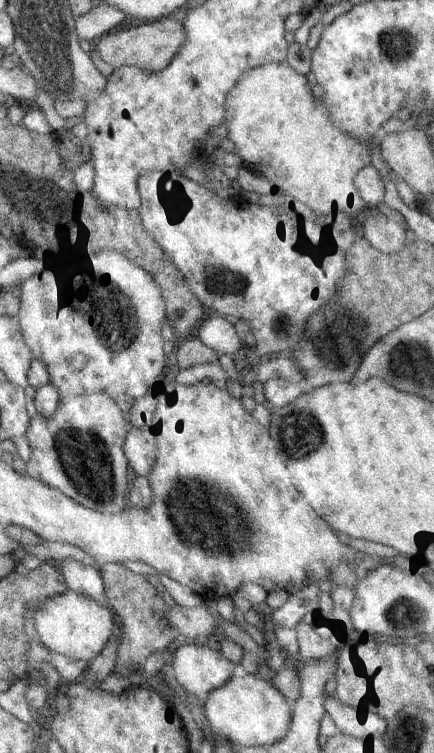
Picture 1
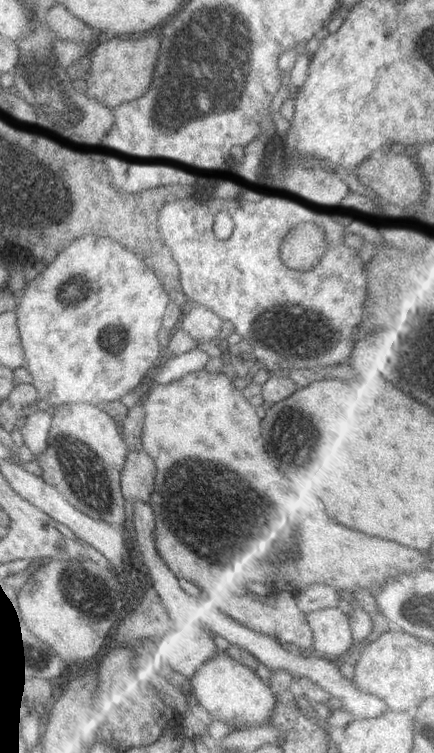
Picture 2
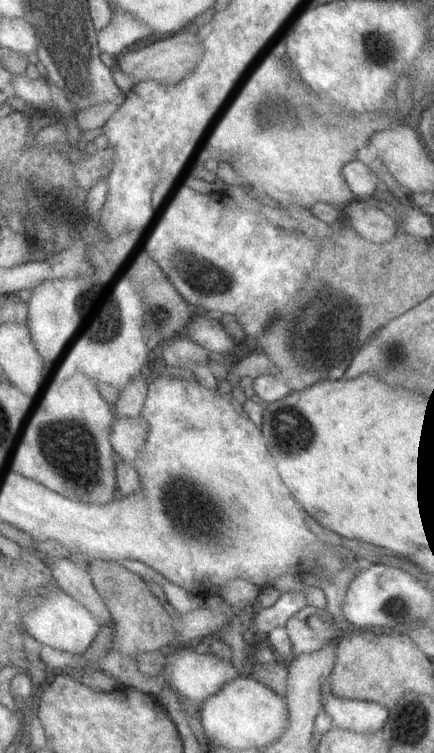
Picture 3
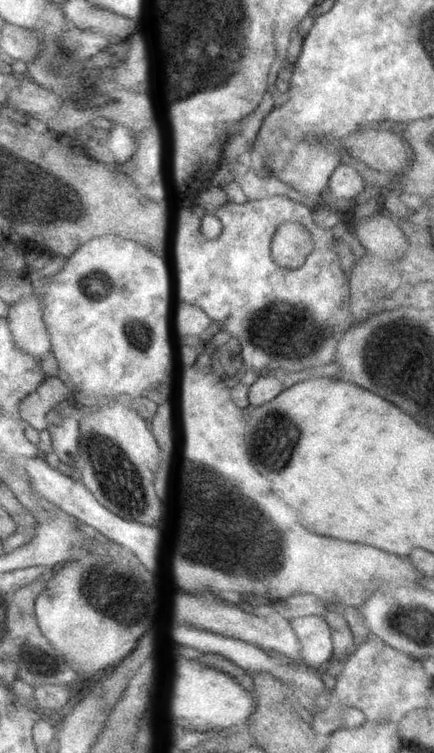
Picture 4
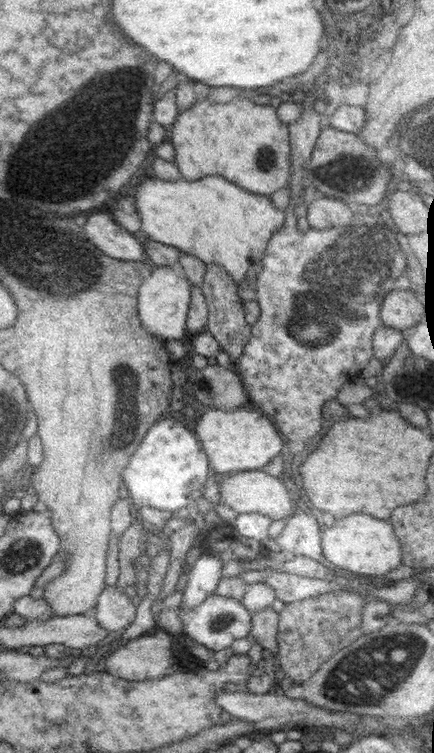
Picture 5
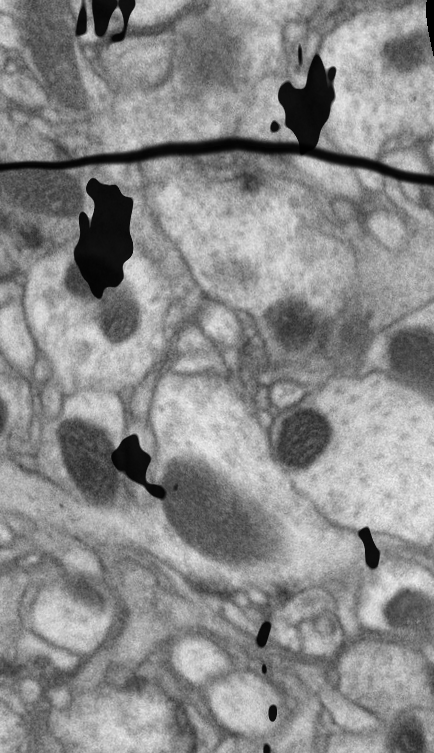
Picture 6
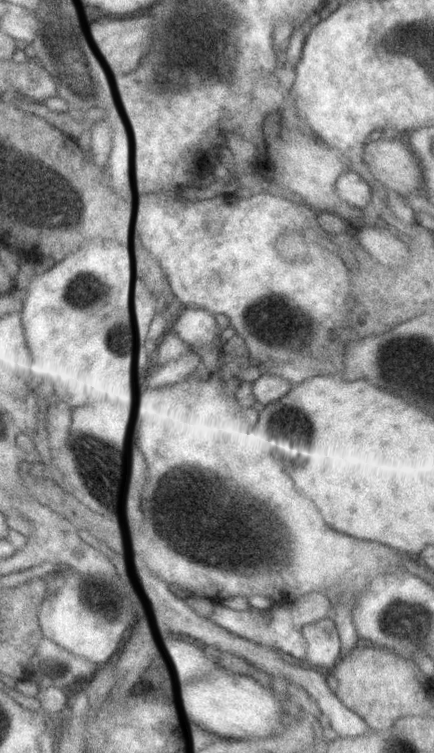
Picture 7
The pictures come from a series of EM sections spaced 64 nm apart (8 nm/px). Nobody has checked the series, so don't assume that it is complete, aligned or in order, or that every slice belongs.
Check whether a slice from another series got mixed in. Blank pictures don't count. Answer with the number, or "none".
5

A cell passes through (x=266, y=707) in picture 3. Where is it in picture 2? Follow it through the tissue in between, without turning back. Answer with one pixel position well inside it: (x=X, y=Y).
(x=230, y=692)

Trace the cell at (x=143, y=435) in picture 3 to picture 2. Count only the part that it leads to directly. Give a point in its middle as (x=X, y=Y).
(x=137, y=482)

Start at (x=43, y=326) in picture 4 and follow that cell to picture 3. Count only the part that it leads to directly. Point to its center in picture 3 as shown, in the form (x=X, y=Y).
(x=22, y=365)

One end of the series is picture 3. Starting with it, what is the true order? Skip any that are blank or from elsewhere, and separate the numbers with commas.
3, 1, 6, 7, 2, 4

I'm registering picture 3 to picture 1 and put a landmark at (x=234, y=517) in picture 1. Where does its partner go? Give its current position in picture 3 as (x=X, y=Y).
(x=227, y=513)

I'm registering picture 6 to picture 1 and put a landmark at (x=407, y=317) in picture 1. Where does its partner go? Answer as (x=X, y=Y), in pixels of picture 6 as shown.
(x=407, y=311)

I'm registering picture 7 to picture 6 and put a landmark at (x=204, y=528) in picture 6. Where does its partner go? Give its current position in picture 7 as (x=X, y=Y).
(x=195, y=536)

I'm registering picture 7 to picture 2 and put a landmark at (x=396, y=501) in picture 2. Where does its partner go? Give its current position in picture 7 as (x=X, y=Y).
(x=390, y=499)

